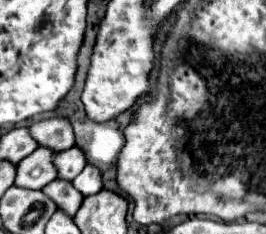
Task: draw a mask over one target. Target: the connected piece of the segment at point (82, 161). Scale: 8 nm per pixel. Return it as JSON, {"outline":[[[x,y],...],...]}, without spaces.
{"outline":[[[72,147],[66,149],[64,153],[56,153],[56,169],[60,169],[60,179],[72,181],[86,165],[88,161],[80,147]]]}

